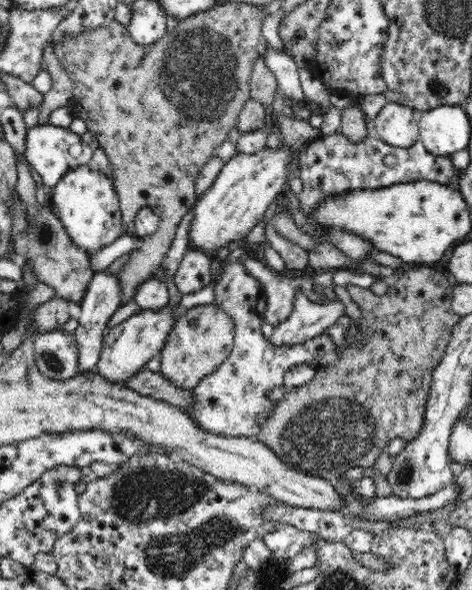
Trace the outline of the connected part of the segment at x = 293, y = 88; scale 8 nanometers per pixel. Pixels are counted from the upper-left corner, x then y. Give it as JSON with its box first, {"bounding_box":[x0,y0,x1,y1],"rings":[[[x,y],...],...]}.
{"bounding_box":[262,46,306,104],"rings":[[[271,46],[262,50],[262,55],[266,66],[276,75],[277,88],[287,101],[298,104],[301,100],[306,100],[300,86],[299,70],[293,58]]]}

